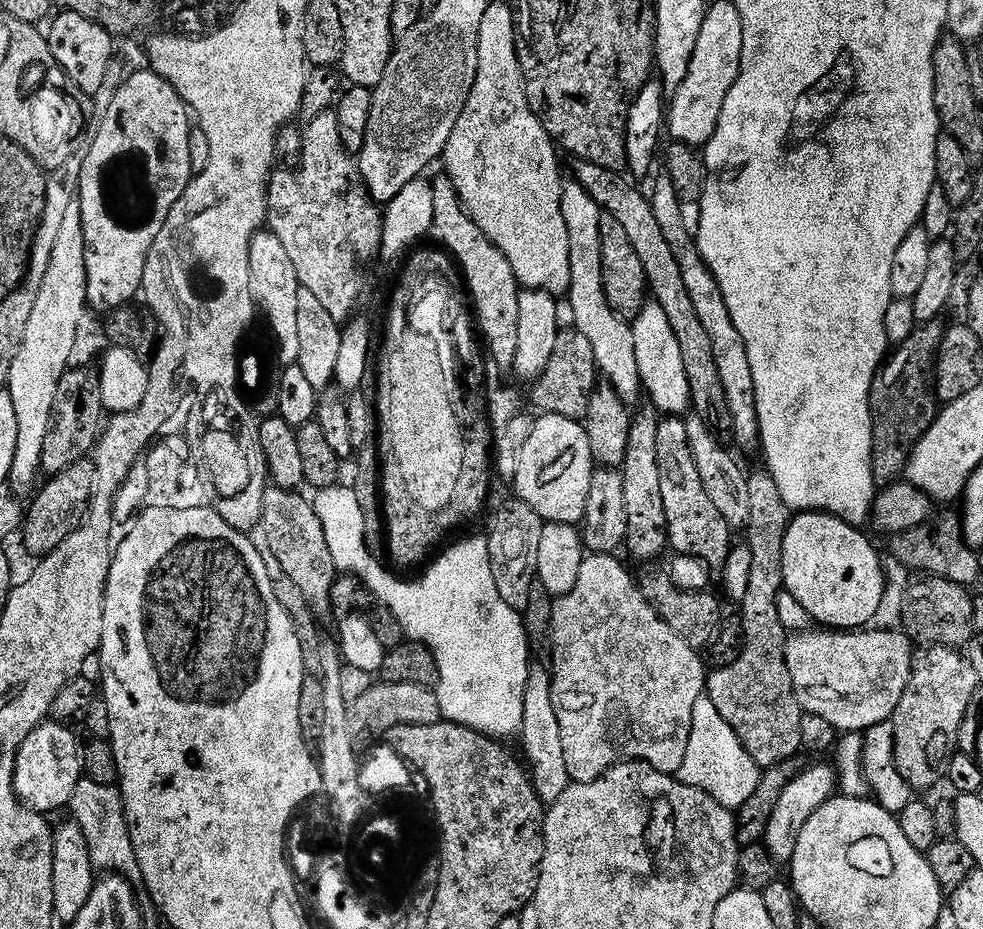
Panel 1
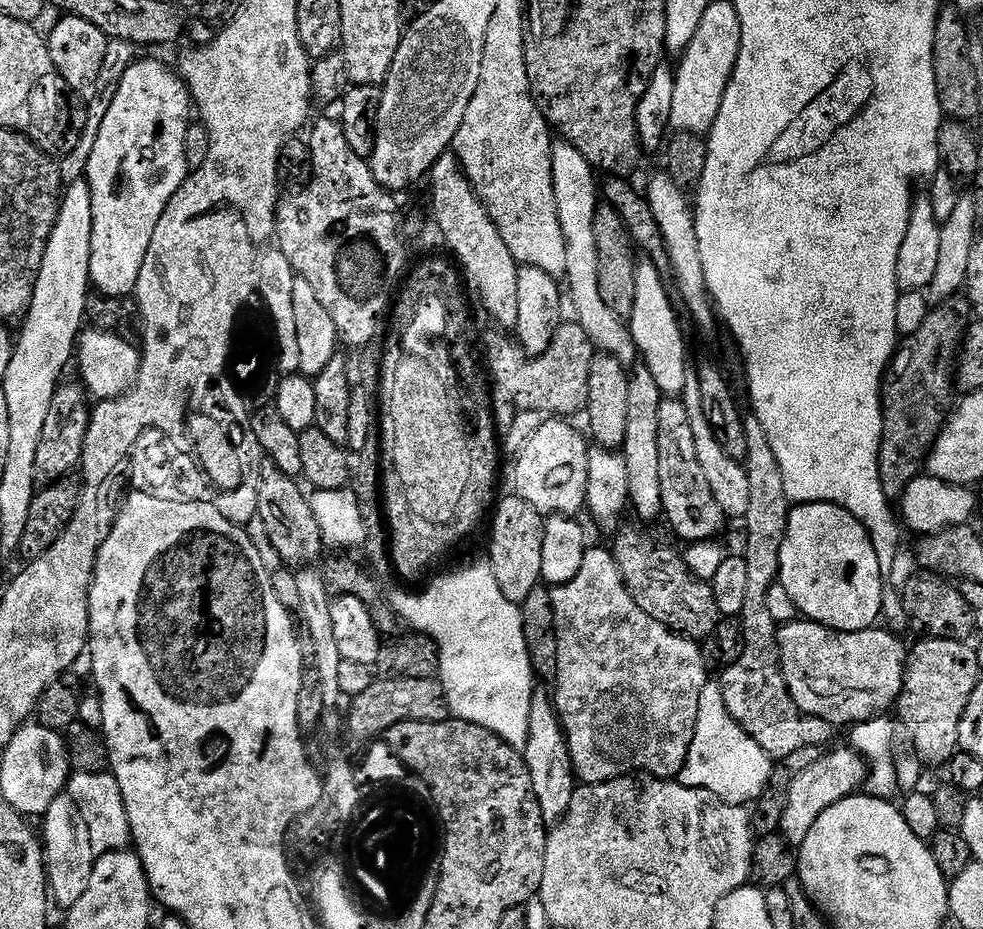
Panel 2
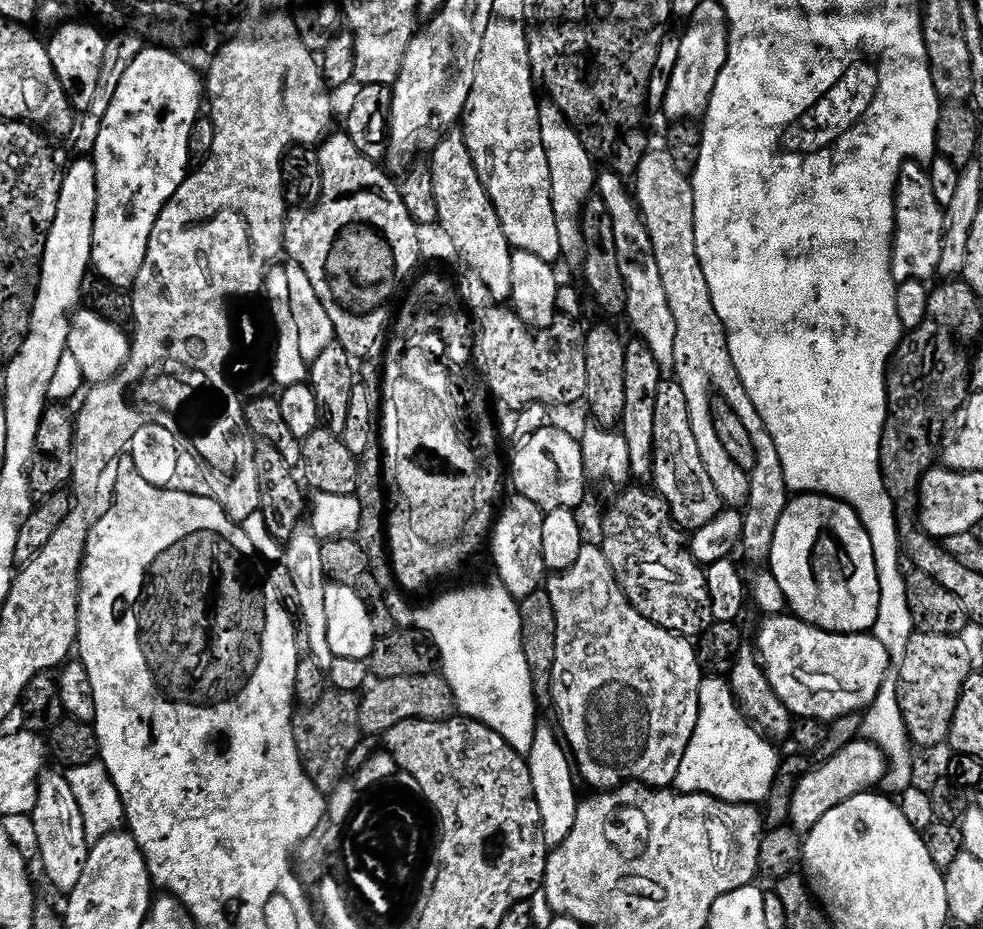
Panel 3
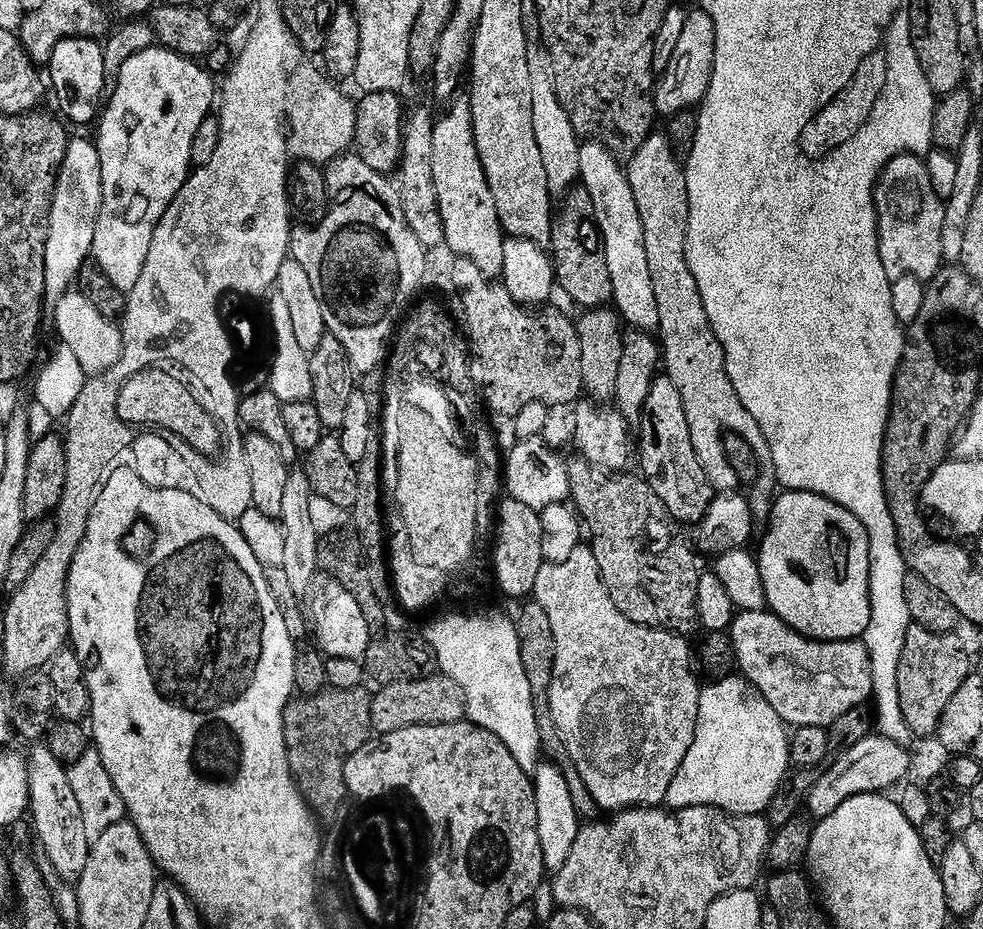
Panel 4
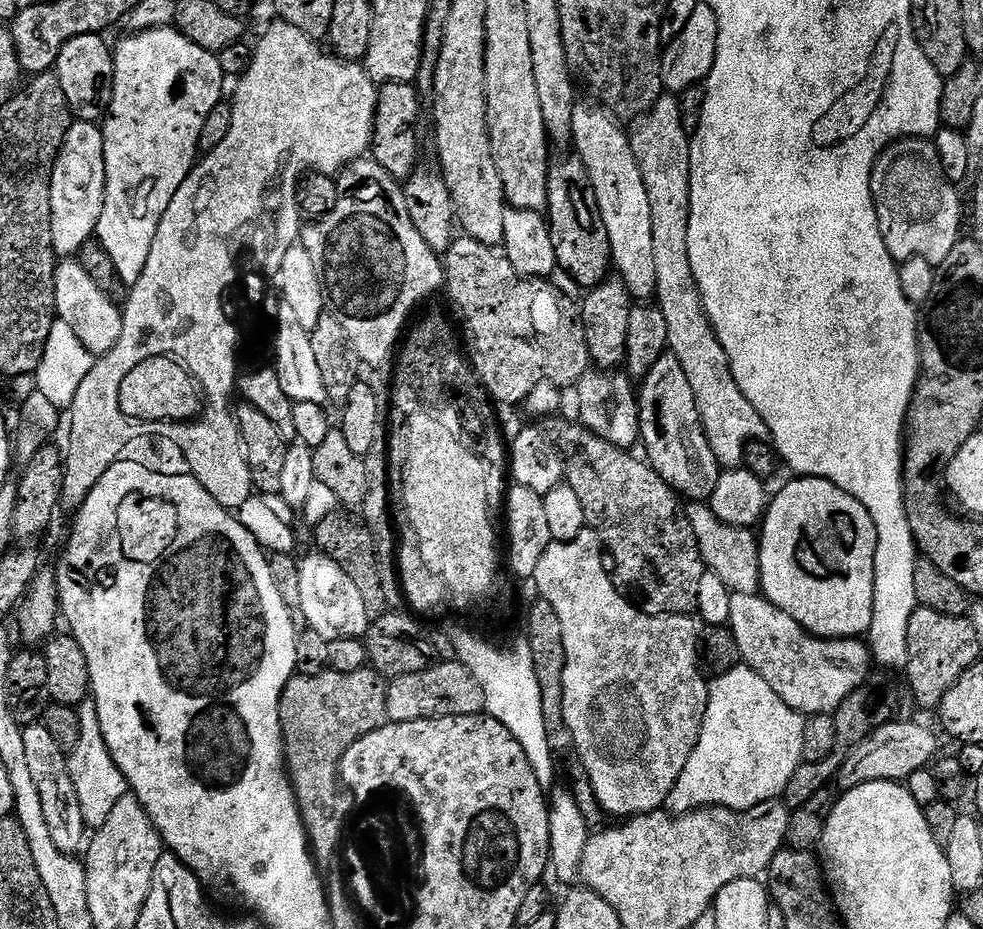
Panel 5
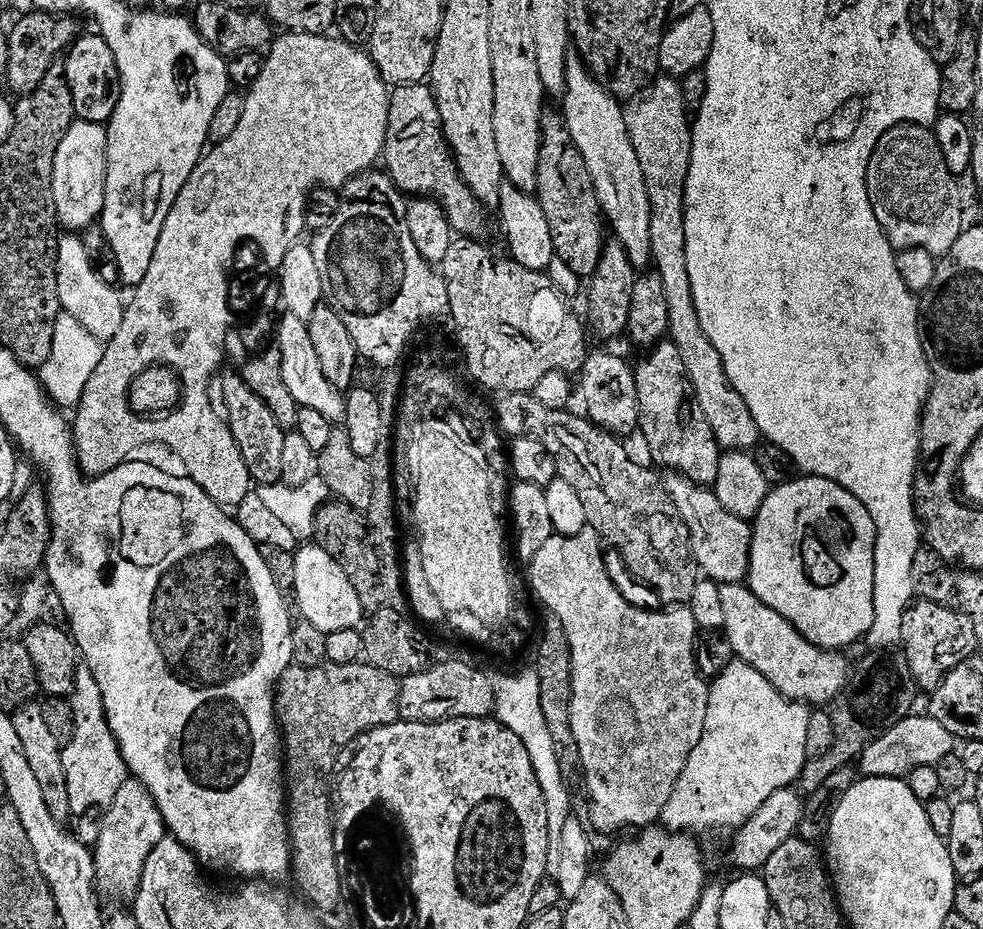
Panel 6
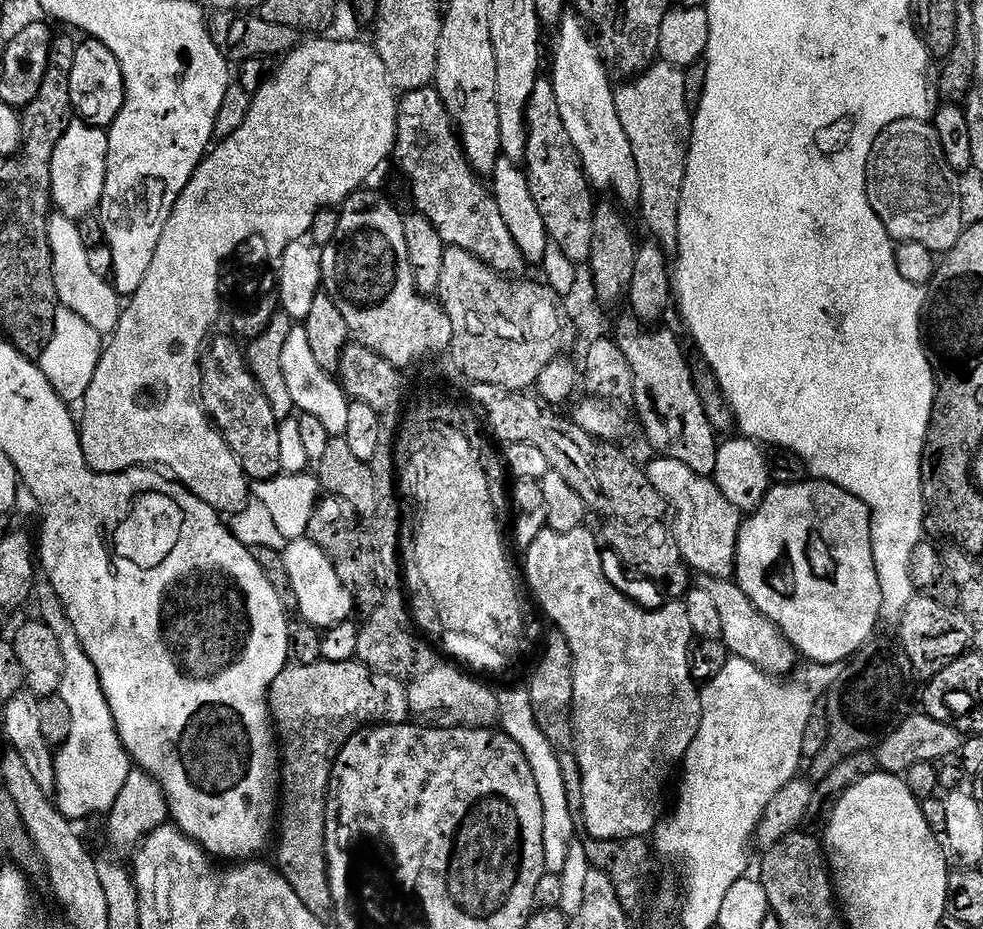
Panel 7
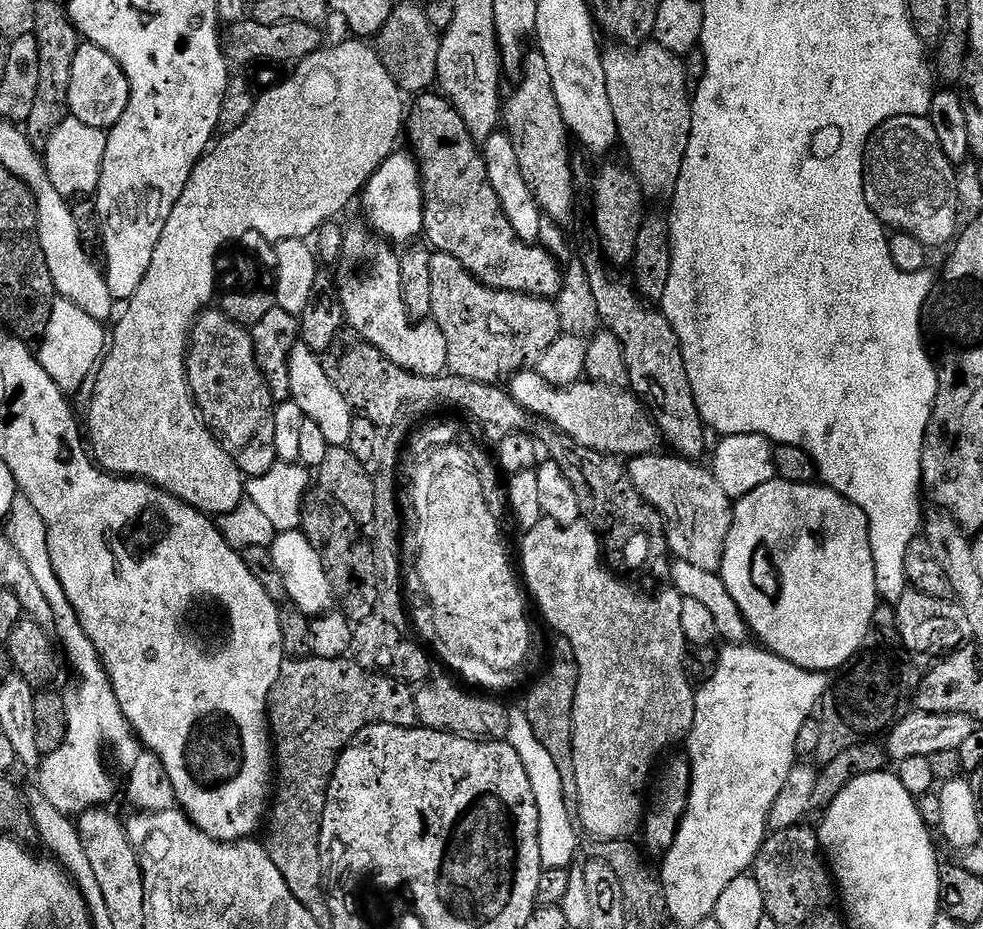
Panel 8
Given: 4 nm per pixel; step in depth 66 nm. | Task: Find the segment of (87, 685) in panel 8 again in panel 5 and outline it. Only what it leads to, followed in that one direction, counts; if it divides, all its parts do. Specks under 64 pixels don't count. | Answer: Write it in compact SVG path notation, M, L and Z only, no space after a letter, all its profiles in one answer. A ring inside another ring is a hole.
M85 702L79 705L78 715L80 734L71 749L73 752L68 756L68 769L74 782L74 790L78 794L78 802L82 806L84 823L89 829L95 830L107 822L116 803L126 794L126 781L104 741L95 703Z

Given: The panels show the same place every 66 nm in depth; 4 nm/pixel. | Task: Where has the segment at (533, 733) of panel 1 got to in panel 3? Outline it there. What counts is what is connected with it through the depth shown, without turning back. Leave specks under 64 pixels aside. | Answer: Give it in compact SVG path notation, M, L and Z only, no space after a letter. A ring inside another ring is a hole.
M540 724L536 727L531 749L526 753L531 776L532 802L533 805L536 804L540 816L542 836L548 844L546 846L550 848L561 845L569 837L580 801L580 794L577 794L574 784L576 776L573 763L567 749L559 743L561 741L557 731Z

